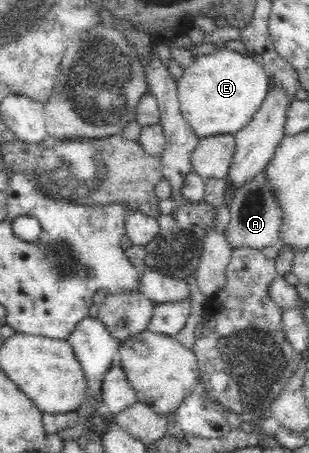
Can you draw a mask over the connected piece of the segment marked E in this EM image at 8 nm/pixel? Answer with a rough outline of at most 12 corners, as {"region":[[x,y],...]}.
{"region":[[220,46],[177,79],[181,114],[199,138],[252,121],[269,79]]}

